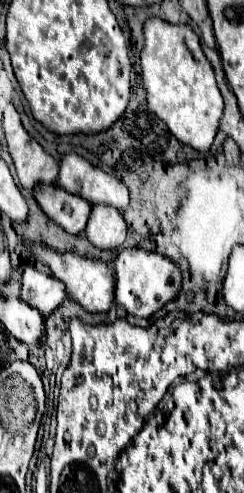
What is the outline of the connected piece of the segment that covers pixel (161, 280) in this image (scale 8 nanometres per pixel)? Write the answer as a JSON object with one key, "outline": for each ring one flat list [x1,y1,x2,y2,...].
{"outline":[[123,249,113,259,113,271,117,279,115,303,135,317,151,317,167,301,175,299,181,289,181,273,179,273,177,263,173,263,171,259,163,255,147,253,143,249]]}

